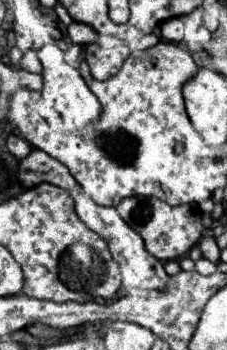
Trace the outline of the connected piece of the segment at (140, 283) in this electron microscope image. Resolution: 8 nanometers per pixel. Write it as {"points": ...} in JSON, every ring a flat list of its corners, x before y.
{"points":[[82,193,82,195,78,195,78,199,74,199,74,213,78,215,78,219,88,229,92,229,94,233,98,233,100,237,104,237,108,241,110,251,112,251,112,257,120,265,122,285,124,285,124,291,126,293,134,293,136,289,162,289,166,285,168,275,164,273,162,261,158,261,150,253,146,253,144,243,142,243,142,237,130,225,126,225,126,221,118,215,118,211,114,207,96,205,90,197,86,197]]}

